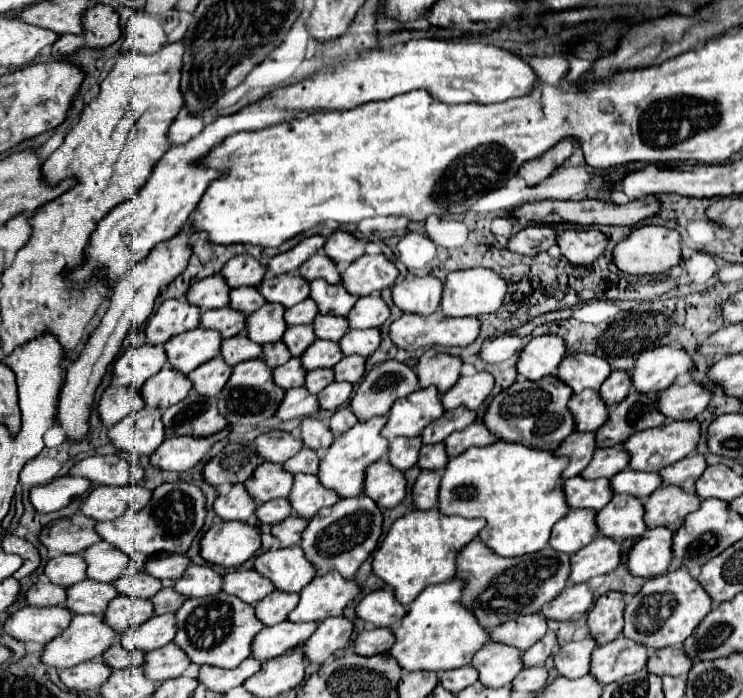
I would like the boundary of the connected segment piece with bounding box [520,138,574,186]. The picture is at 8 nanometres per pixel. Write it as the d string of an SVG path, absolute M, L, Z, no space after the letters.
M564 138L556 146L562 146L562 152L550 148L550 150L546 150L546 154L532 158L532 162L524 162L524 166L520 166L520 174L528 186L536 186L538 182L546 180L558 166L562 166L572 156L574 140Z

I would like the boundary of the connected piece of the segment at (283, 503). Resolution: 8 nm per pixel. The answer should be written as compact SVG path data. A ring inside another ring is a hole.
M276 498L276 500L270 500L262 506L256 508L256 518L260 524L276 524L276 522L282 522L284 518L288 518L292 514L292 510L288 510L288 500L286 498Z

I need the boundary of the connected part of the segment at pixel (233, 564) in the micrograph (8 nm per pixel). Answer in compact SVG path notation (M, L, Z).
M218 522L200 538L200 556L222 568L238 568L260 548L260 530L246 522Z

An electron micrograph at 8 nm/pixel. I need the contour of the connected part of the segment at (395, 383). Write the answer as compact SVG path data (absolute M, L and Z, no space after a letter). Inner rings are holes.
M386 360L366 372L362 384L350 400L350 408L360 422L374 416L386 416L390 406L410 392L418 390L414 370L398 360Z

